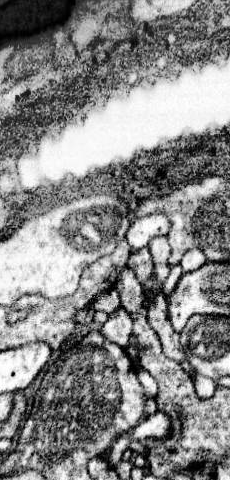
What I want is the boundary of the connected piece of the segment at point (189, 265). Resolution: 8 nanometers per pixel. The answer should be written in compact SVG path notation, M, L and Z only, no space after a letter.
M190 249L190 251L182 257L182 261L180 261L180 265L182 265L182 269L184 269L186 273L188 273L188 271L194 271L194 269L200 269L204 263L206 263L206 257L202 255L200 249Z

